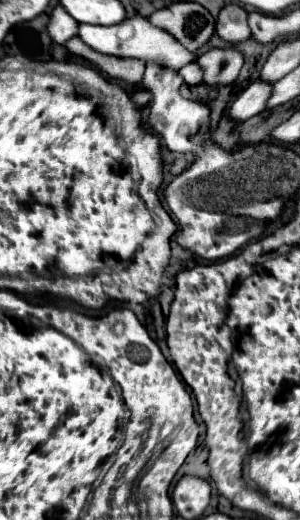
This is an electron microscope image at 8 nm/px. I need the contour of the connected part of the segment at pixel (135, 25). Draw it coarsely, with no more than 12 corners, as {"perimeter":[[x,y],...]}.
{"perimeter":[[144,16],[114,26],[80,24],[78,36],[110,56],[158,60],[180,70],[194,62]]}

